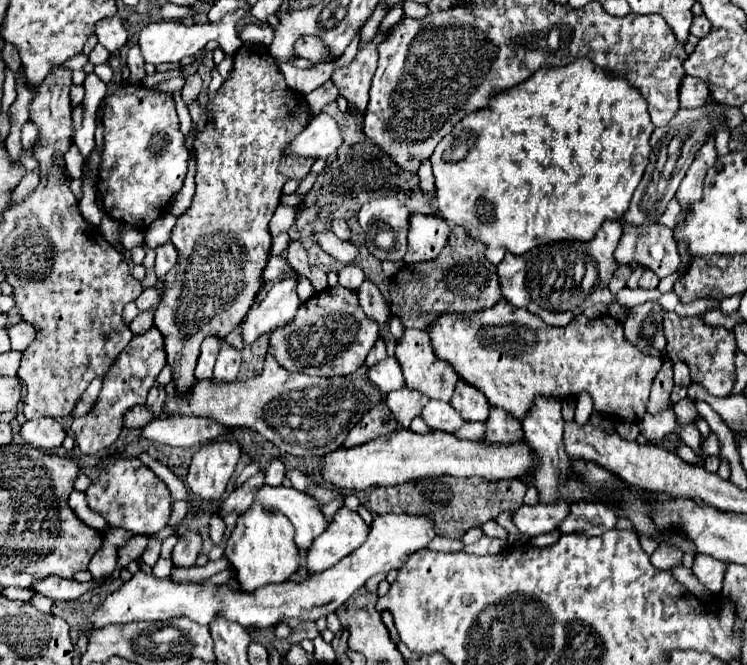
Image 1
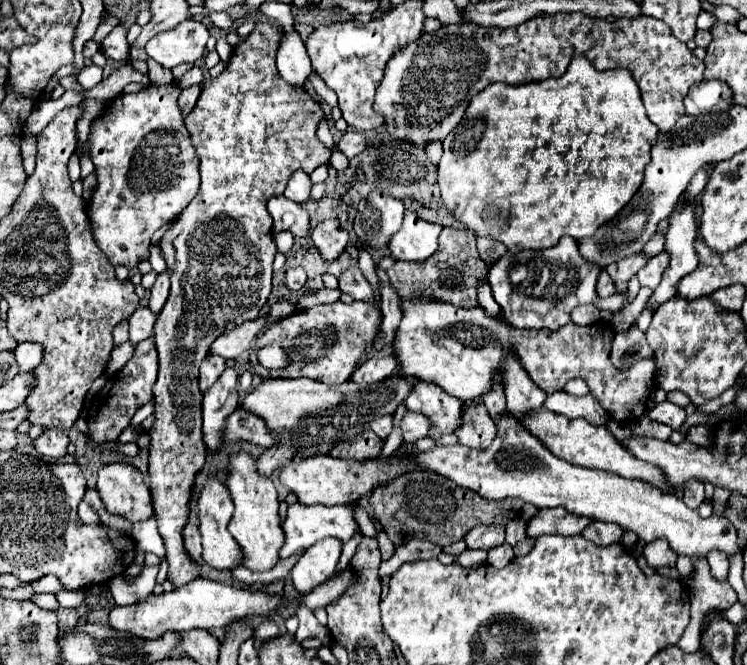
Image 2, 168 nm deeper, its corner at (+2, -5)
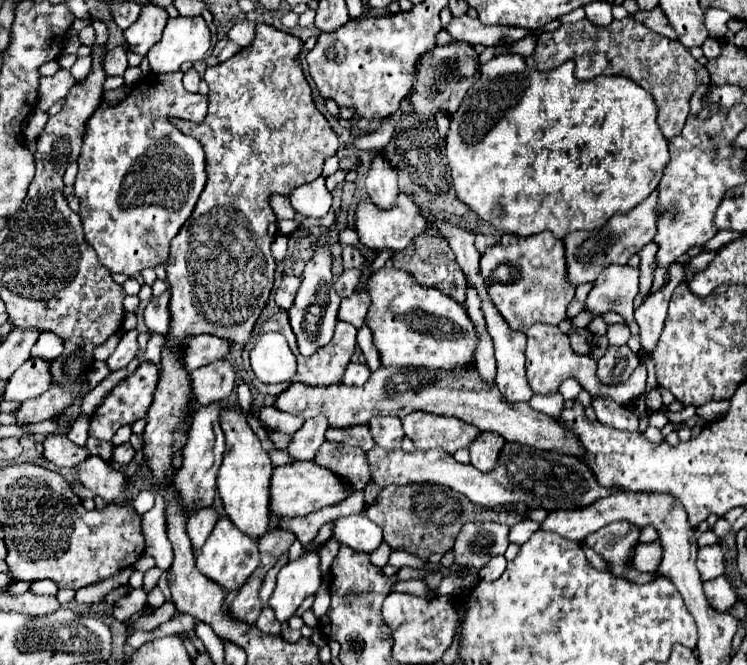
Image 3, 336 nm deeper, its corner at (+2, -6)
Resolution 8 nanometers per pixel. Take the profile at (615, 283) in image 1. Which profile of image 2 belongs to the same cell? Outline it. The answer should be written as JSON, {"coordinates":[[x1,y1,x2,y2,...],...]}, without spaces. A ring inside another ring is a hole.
{"coordinates":[[602,271,600,277,598,277,598,285,596,285,598,295,600,295,600,297,610,297,610,295,616,293,614,287,616,287,616,285,614,285,614,281,610,279,610,275,608,275,606,271]]}

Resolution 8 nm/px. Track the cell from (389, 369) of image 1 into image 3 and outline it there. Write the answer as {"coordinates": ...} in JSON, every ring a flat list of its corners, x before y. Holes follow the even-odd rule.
{"coordinates":[[350,362,350,364,346,366,346,370,344,370,342,384,346,384,346,386,362,386,368,378,370,378,370,370,368,370,364,364]]}

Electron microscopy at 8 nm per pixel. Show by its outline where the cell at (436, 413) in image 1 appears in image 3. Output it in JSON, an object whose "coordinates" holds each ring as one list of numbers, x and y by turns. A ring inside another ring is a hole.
{"coordinates":[[382,416,382,418,372,418,368,422,368,430,372,440,380,448,400,448,404,432,402,432,402,422,394,420,392,416]]}

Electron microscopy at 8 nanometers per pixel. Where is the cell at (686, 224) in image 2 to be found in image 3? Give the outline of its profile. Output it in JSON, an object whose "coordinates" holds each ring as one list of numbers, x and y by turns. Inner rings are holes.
{"coordinates":[[672,264,668,268,670,272,670,284,666,284,662,290,658,290,656,294,648,296,644,300,644,304,640,308,636,308,634,318,640,326,640,350,638,350,638,358,640,362,644,362,646,358,652,356,660,332,664,328,664,320,666,320,666,310,668,310,668,302,670,296,674,292,674,288,686,280,686,274,682,272,684,264]]}

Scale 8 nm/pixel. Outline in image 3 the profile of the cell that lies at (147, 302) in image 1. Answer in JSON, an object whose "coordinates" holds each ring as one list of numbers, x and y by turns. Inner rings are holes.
{"coordinates":[[130,330,130,332,126,332,126,334,122,336,122,340,120,340,120,344,116,346,114,354,106,360,110,372,116,372,116,370,120,370,120,368,126,368,128,362,138,354,136,336,138,336,136,330]]}

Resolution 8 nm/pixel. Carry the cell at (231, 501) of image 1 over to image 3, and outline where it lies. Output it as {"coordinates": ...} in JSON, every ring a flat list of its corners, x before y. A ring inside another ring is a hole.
{"coordinates":[[316,416,316,418,306,420,304,426,294,434,288,454,294,460,314,460,316,450,324,442,326,428,328,428,328,420,324,416]]}

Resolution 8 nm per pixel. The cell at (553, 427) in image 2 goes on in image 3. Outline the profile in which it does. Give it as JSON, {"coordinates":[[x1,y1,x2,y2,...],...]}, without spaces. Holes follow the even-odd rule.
{"coordinates":[[458,366,446,372,428,370,428,368,378,368,372,372,370,380,364,386,306,386,306,384,292,384,286,392,276,398,276,408,282,412,290,412,302,418,326,416,330,426,354,426,354,424,368,424,374,416,396,416,404,418,410,412,422,410,428,414,440,414,458,418,466,424,472,424,480,430,498,432,508,442,526,444,538,450,556,450,562,454,572,454,582,458,582,448,566,432,558,422,546,414,534,412,528,402,508,402,496,384,488,384,480,378,476,366]]}

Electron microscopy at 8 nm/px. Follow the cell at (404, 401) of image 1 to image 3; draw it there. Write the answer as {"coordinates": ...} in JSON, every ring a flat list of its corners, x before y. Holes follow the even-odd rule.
{"coordinates":[[364,424,358,426,348,426,348,428,328,428,326,430,326,440,328,442,342,442,342,444,350,444,350,446,358,446,364,452,368,452,374,442,370,440,370,432]]}

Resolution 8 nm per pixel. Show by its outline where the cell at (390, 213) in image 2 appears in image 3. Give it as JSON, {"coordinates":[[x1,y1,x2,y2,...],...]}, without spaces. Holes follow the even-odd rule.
{"coordinates":[[382,150,374,154,366,178,366,188,374,204,382,208,390,208,398,196,398,168,394,168,386,156,382,156]]}

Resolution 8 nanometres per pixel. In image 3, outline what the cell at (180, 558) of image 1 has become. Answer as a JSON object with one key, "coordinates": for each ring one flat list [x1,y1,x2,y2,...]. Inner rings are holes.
{"coordinates":[[204,508,204,510,190,516,190,520,188,520,188,536,192,540,194,550,202,548,202,544,206,542,210,532,214,530,218,518,220,516,218,516,218,512,214,508]]}

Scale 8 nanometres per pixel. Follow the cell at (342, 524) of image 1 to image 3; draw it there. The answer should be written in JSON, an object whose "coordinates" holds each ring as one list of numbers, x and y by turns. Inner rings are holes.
{"coordinates":[[308,552,304,554,302,558,298,558,296,562,288,562,286,566,282,566,282,570,278,572,276,576,276,588,268,600,268,606,274,610,274,618,278,622,288,622,294,612,298,610,298,606,308,598,308,596,314,596,316,590,320,588,320,558,318,558,318,552]]}

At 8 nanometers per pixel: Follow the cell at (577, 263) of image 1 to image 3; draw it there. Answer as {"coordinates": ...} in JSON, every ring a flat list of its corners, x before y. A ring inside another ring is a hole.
{"coordinates":[[552,232,534,234,528,238,504,234,498,244,490,246,482,256,478,264,478,272,484,278,488,296,494,304,494,308,502,314,506,324,516,332,526,332,532,324,544,322,544,324,560,324,560,320,566,318,566,306,574,298,574,286,566,284,566,258,564,258,564,242,554,238]]}

